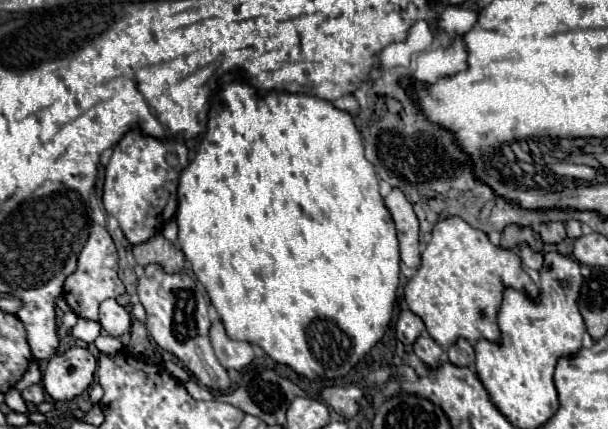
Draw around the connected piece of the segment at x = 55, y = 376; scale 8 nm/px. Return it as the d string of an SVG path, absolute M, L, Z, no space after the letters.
M71 347L47 361L43 371L43 389L53 401L79 397L91 383L97 369L97 359L87 347Z

